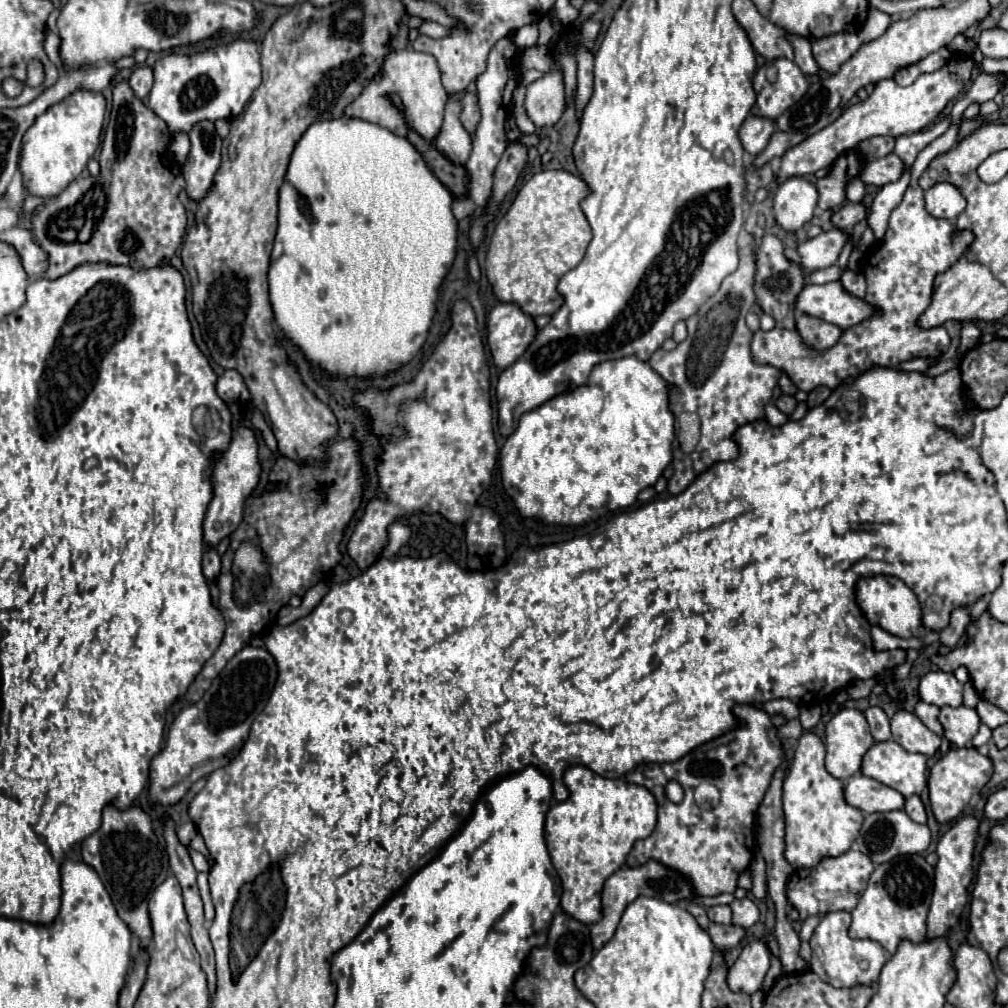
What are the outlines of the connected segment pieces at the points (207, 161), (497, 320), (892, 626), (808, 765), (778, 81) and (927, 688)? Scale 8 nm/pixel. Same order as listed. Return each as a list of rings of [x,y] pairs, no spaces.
[[[203,121],[193,127],[191,153],[183,165],[185,191],[189,199],[201,201],[213,187],[213,177],[221,165],[221,137],[215,133],[211,121]]]
[[[499,303],[487,319],[489,347],[497,367],[513,365],[537,335],[537,325],[531,315],[523,313],[515,303]]]
[[[877,575],[877,577],[865,577],[857,583],[857,603],[863,609],[865,617],[871,625],[879,625],[887,629],[893,635],[899,637],[921,637],[923,625],[921,625],[921,605],[915,597],[915,593],[897,577],[889,575]]]
[[[803,733],[795,749],[791,769],[783,781],[783,811],[785,811],[785,857],[799,867],[815,867],[823,857],[837,857],[851,849],[859,835],[863,813],[847,805],[843,797],[843,781],[829,775],[825,769],[825,745],[815,733]]]
[[[775,59],[757,69],[753,87],[757,101],[751,113],[775,121],[785,109],[795,105],[807,91],[807,79],[789,59]]]
[[[933,671],[921,679],[919,697],[937,707],[959,707],[963,699],[963,685],[955,679],[953,673]]]

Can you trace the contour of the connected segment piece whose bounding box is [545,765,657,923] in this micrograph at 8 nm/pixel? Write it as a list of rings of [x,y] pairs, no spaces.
[[[583,765],[565,771],[569,799],[549,809],[545,819],[545,841],[551,861],[563,881],[561,907],[581,923],[601,919],[601,889],[605,879],[627,859],[635,841],[653,833],[657,803],[653,793],[623,779],[605,779]]]

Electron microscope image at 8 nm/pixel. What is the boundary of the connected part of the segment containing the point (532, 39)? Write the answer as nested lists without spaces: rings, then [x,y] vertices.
[[[537,23],[531,25],[523,25],[521,29],[515,31],[515,43],[519,49],[527,49],[533,47],[537,43]]]

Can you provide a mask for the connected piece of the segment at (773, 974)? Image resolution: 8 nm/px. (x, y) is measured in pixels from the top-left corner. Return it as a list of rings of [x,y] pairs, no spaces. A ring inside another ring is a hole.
[[[771,953],[771,967],[769,967],[767,975],[765,975],[765,981],[763,981],[763,989],[767,991],[767,989],[773,985],[773,981],[775,981],[779,975],[781,975],[781,961],[777,959],[777,955],[773,955],[773,953]]]

